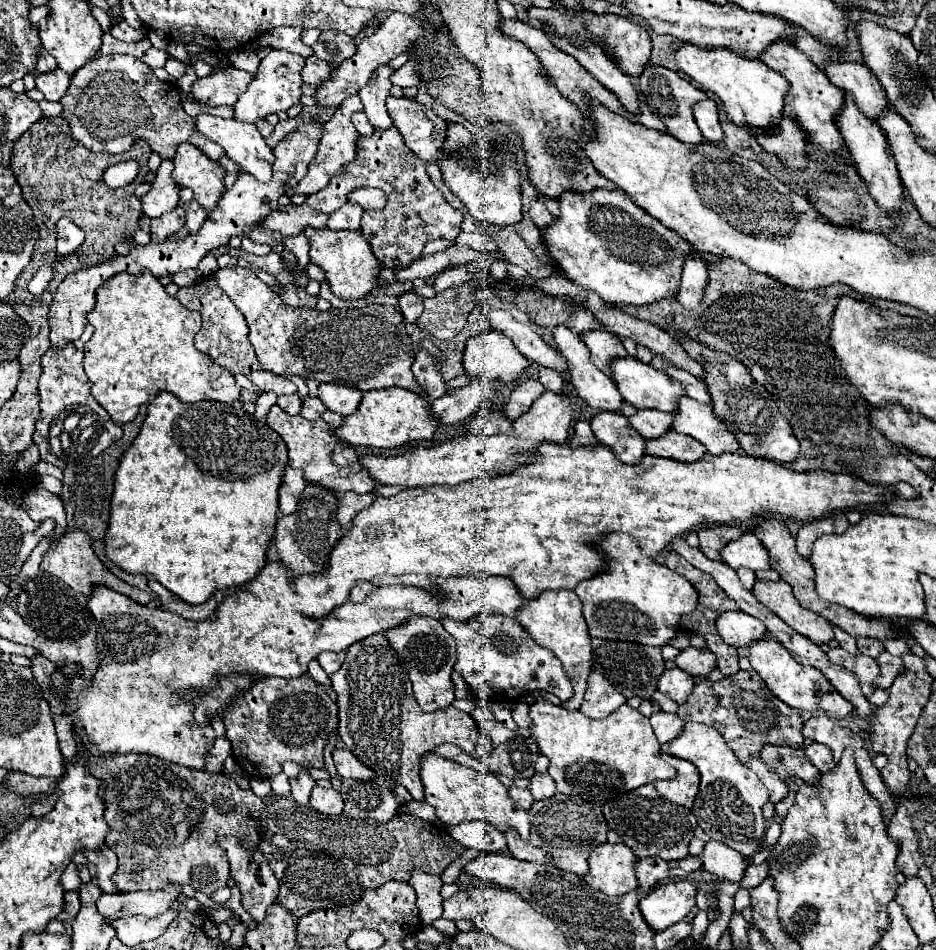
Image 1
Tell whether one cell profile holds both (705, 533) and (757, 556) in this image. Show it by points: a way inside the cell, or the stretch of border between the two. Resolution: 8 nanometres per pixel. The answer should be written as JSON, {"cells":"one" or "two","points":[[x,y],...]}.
{"cells":"two","points":[[721,561],[720,551],[723,549],[723,546],[726,546],[729,542],[731,542],[731,540],[739,539],[744,534],[745,530]]}

